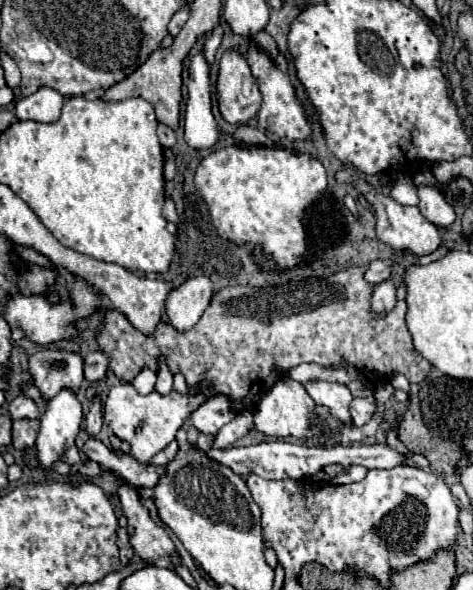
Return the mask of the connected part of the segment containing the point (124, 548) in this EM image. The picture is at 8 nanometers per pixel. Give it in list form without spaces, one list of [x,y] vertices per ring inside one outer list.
[[[119,529],[117,531],[117,535],[119,535],[119,541],[117,541],[117,546],[119,548],[119,558],[121,563],[124,566],[127,566],[133,557],[134,551],[131,545],[129,544],[129,535],[127,529]]]

